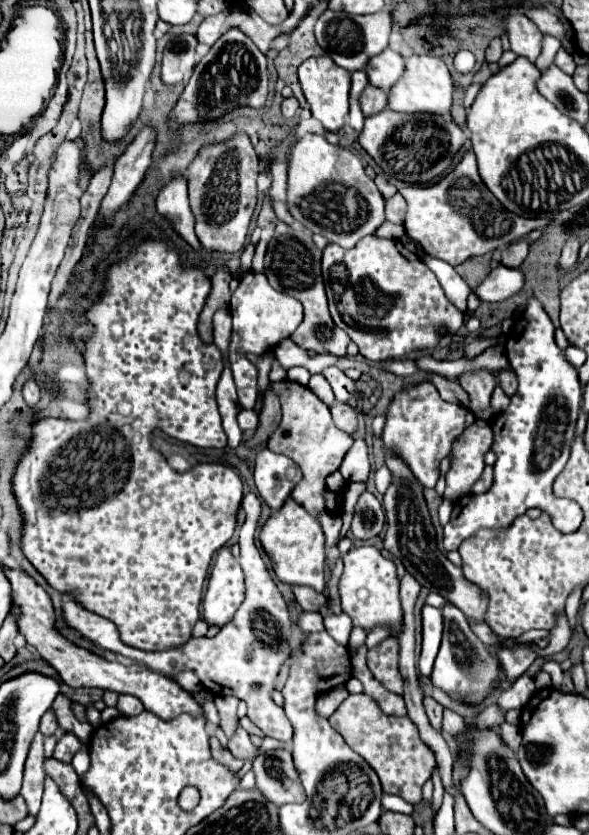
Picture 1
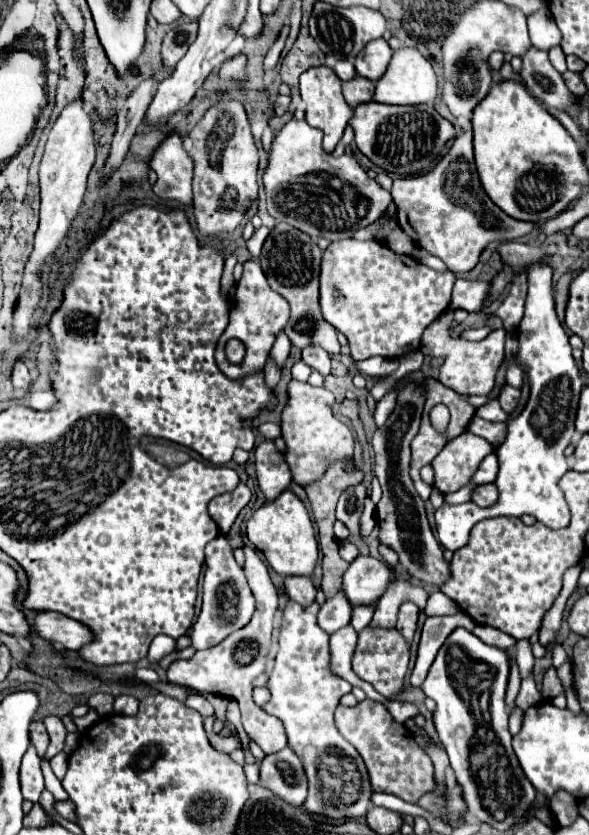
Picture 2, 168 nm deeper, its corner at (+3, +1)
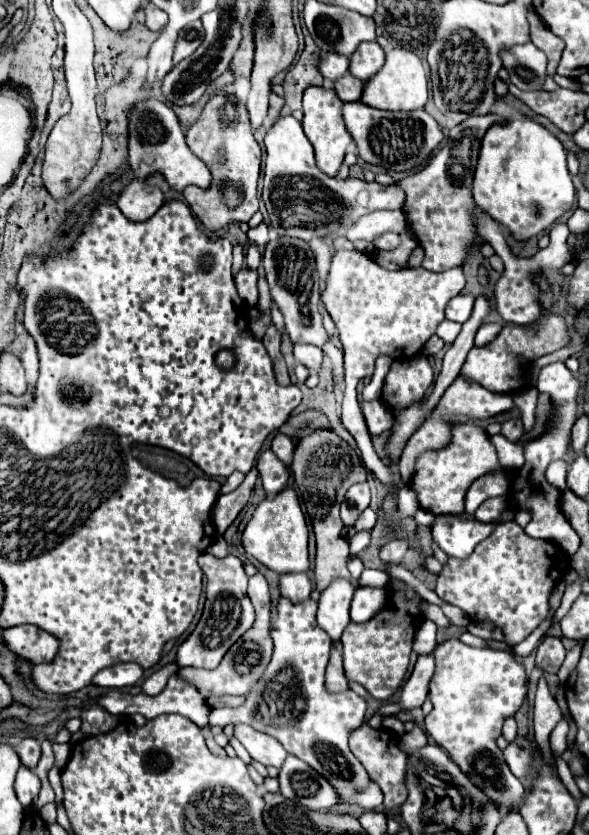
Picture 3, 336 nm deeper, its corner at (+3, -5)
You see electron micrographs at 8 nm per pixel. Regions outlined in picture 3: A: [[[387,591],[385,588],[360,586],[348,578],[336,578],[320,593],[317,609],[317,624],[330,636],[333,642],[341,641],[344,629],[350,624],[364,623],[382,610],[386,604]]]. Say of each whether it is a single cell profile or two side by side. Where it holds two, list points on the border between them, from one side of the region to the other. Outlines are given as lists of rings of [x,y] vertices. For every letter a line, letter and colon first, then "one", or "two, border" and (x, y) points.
A: two, border (357, 584), (349, 604), (348, 614), (351, 621)

